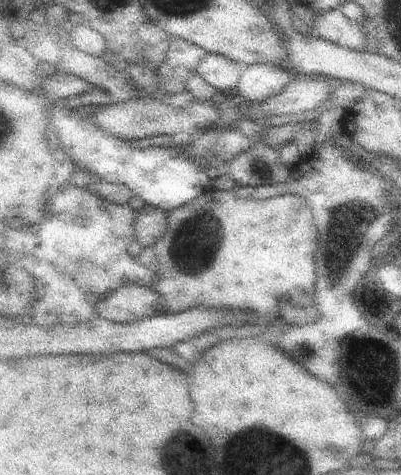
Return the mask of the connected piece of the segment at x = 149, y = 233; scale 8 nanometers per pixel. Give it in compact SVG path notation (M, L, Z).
M145 204L138 216L135 224L136 239L143 247L154 246L158 239L166 232L167 213L161 208Z

